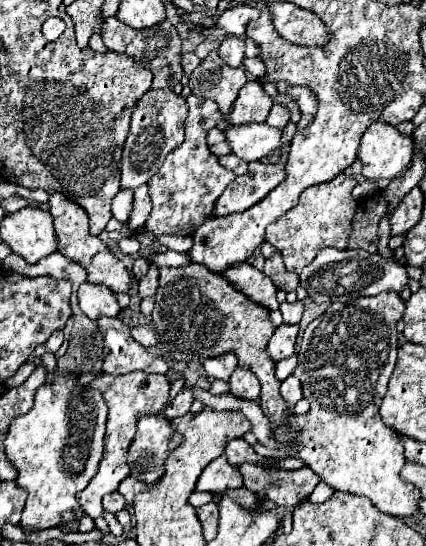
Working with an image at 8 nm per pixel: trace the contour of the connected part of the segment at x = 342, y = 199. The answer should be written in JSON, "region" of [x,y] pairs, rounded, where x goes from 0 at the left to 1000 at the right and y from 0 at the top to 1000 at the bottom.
{"region":[[[810,317],[791,321],[782,332],[735,339],[707,353],[697,379],[688,379],[674,394],[664,394],[660,401],[627,416],[622,441],[655,456],[674,496],[702,504],[711,489],[725,485],[744,471],[744,463],[763,452],[786,452],[800,460],[815,456],[815,427],[824,419],[819,412],[838,375],[838,368],[824,357],[833,339],[838,339],[833,324]]]}

